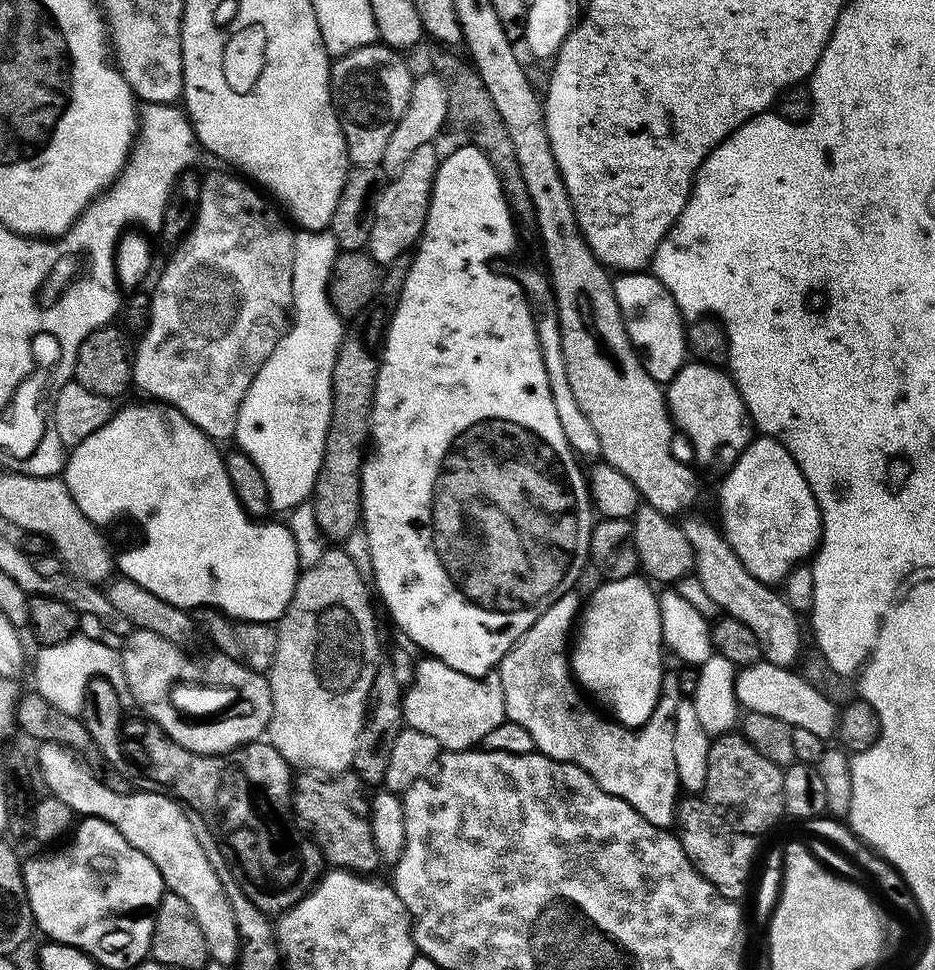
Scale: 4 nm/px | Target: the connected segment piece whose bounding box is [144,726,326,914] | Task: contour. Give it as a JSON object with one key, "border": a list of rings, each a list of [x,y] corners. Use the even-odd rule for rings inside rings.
{"border":[[[152,726],[149,729],[144,736],[144,756],[148,759],[149,774],[161,784],[157,784],[161,789],[167,790],[191,811],[202,814],[230,866],[232,877],[246,898],[250,898],[250,902],[254,902],[254,906],[258,906],[262,913],[283,914],[293,908],[305,892],[311,892],[325,871],[326,861],[311,835],[301,831],[291,819],[284,820],[284,815],[290,812],[294,772],[275,746],[267,742],[253,742],[243,744],[233,752],[224,752],[221,756],[203,756],[178,746],[178,742],[174,742],[159,728]]]}

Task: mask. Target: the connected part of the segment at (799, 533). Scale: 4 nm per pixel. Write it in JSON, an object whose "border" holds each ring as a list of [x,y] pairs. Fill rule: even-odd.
{"border":[[[760,434],[748,445],[748,449],[740,455],[738,462],[734,462],[731,470],[723,473],[721,480],[724,481],[720,484],[720,522],[718,521],[718,524],[722,529],[724,539],[727,540],[729,546],[732,547],[737,558],[741,560],[742,566],[744,566],[754,578],[760,580],[764,585],[779,585],[787,579],[788,573],[792,571],[794,567],[801,562],[807,561],[809,557],[815,553],[820,542],[820,530],[822,527],[820,523],[820,507],[814,498],[814,494],[810,490],[810,486],[806,482],[806,478],[802,474],[802,470],[798,466],[798,462],[794,462],[794,458],[786,450],[786,446],[782,446],[777,440],[773,440],[770,436]]]}

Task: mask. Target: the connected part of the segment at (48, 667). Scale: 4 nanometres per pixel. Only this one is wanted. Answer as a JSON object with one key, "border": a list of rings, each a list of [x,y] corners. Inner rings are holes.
{"border":[[[82,635],[71,636],[66,642],[61,644],[49,644],[41,647],[40,653],[36,656],[36,684],[35,691],[40,693],[42,698],[52,700],[54,694],[52,692],[72,692],[72,704],[67,705],[70,715],[80,716],[83,710],[84,695],[87,692],[87,684],[95,676],[101,676],[104,679],[115,681],[118,676],[118,652],[114,647],[111,648],[111,643],[103,640],[91,640]]]}

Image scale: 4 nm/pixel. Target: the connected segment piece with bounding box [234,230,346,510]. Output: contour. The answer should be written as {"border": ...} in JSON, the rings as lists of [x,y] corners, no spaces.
{"border":[[[331,231],[295,233],[294,246],[294,278],[292,279],[292,310],[290,323],[284,337],[274,346],[270,358],[258,370],[254,382],[250,382],[250,390],[246,398],[242,398],[238,410],[235,443],[239,451],[247,454],[262,470],[262,478],[266,478],[266,490],[270,494],[272,508],[291,510],[305,503],[311,497],[318,470],[322,466],[322,454],[326,446],[326,430],[330,426],[330,410],[332,409],[332,375],[334,362],[340,349],[340,343],[346,335],[345,321],[332,305],[332,297],[328,295],[328,282],[332,278],[332,267],[336,264],[338,245]]]}

